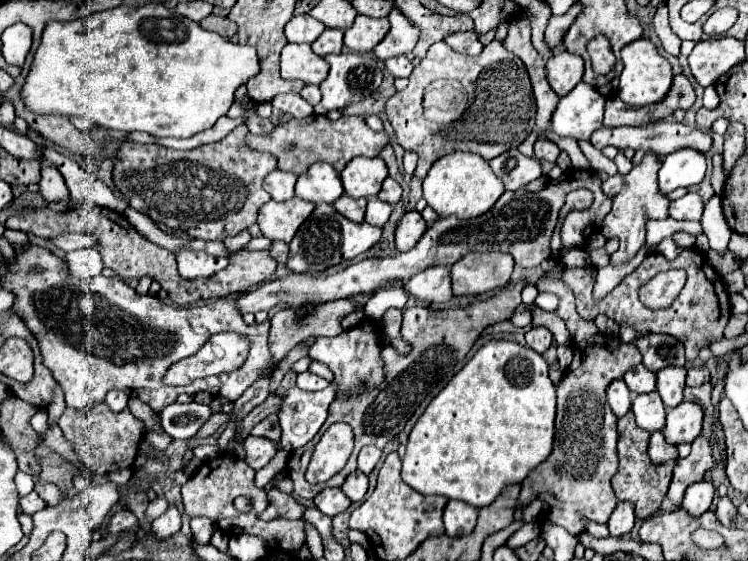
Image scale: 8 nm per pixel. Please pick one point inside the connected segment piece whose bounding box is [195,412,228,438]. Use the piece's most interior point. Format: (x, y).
(215, 421)

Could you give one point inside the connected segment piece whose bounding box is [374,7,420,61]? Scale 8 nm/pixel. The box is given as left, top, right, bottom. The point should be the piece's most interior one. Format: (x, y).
(400, 40)

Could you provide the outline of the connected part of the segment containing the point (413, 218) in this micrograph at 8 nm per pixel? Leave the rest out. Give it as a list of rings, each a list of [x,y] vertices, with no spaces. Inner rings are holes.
[[[414,209],[402,215],[402,219],[396,223],[396,233],[394,233],[394,243],[398,251],[408,251],[410,247],[414,247],[414,243],[418,243],[418,239],[424,235],[426,231],[426,221],[422,219],[422,215]]]

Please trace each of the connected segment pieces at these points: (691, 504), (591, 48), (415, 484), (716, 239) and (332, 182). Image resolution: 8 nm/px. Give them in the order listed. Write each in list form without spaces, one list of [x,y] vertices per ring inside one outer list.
[[[698,481],[698,483],[692,483],[686,493],[684,493],[684,501],[682,501],[682,507],[698,517],[702,513],[706,513],[710,509],[710,503],[712,503],[712,497],[714,497],[714,485],[710,481]]]
[[[596,35],[594,39],[588,41],[586,45],[588,49],[588,55],[592,59],[592,69],[600,75],[606,75],[614,69],[616,65],[616,59],[614,59],[614,53],[612,53],[612,45],[608,41],[606,35]]]
[[[488,341],[430,401],[416,421],[402,461],[402,481],[424,495],[444,495],[474,507],[490,505],[506,485],[522,483],[526,475],[550,455],[550,447],[554,445],[554,417],[556,389],[548,377],[544,357],[514,341]]]
[[[712,195],[706,202],[701,224],[704,234],[710,239],[710,249],[714,249],[718,253],[726,251],[726,245],[730,241],[732,229],[728,227],[726,219],[724,219],[718,195]]]
[[[328,163],[310,165],[296,181],[296,197],[312,203],[334,203],[342,195],[342,181]]]

